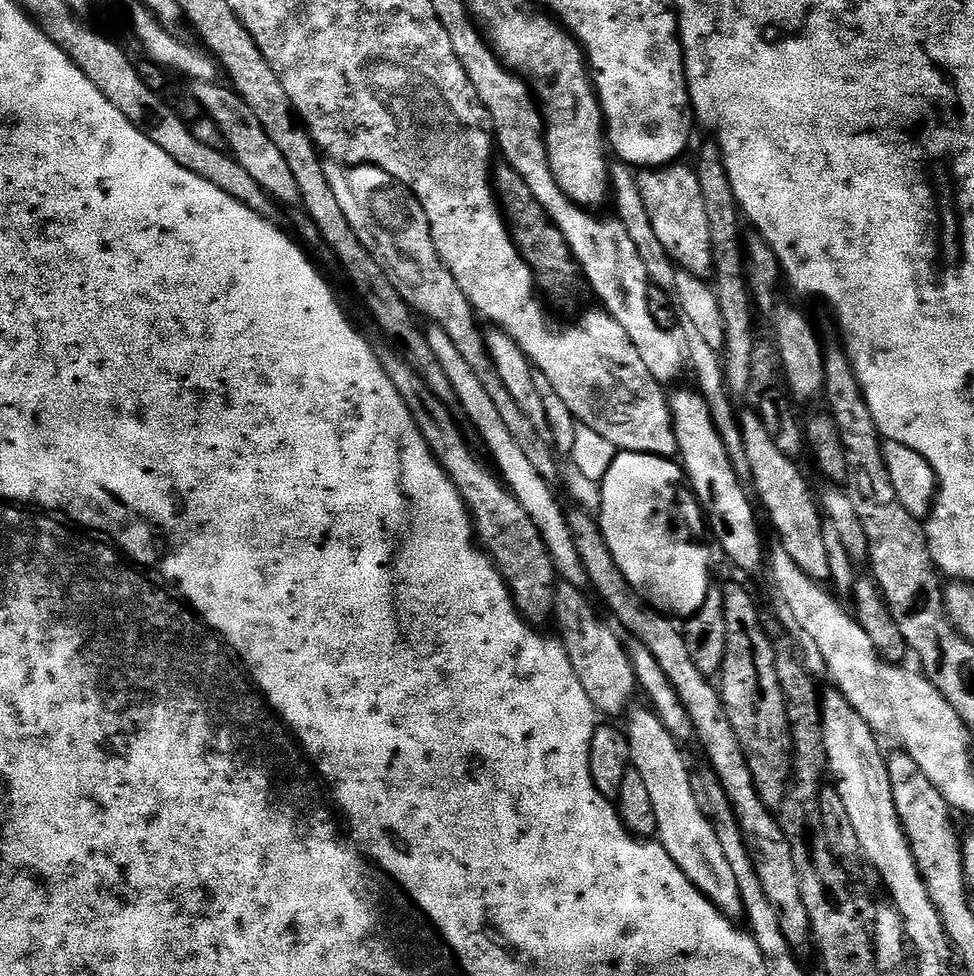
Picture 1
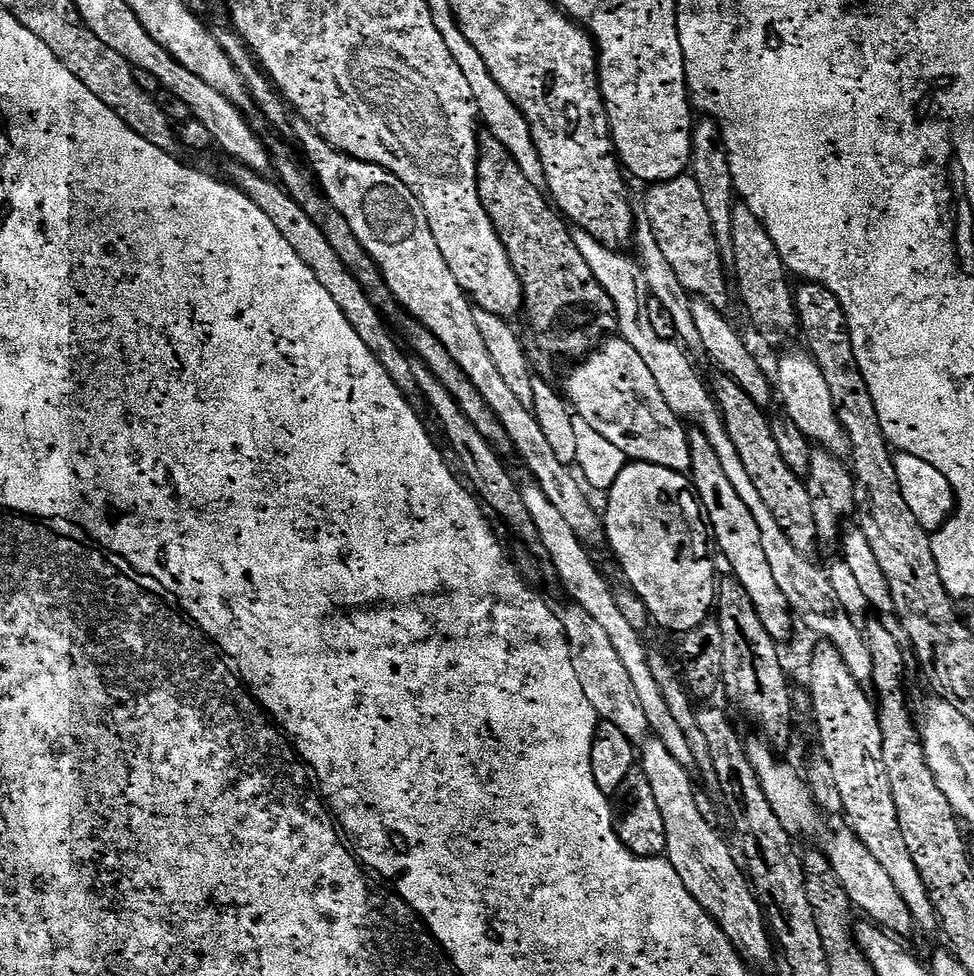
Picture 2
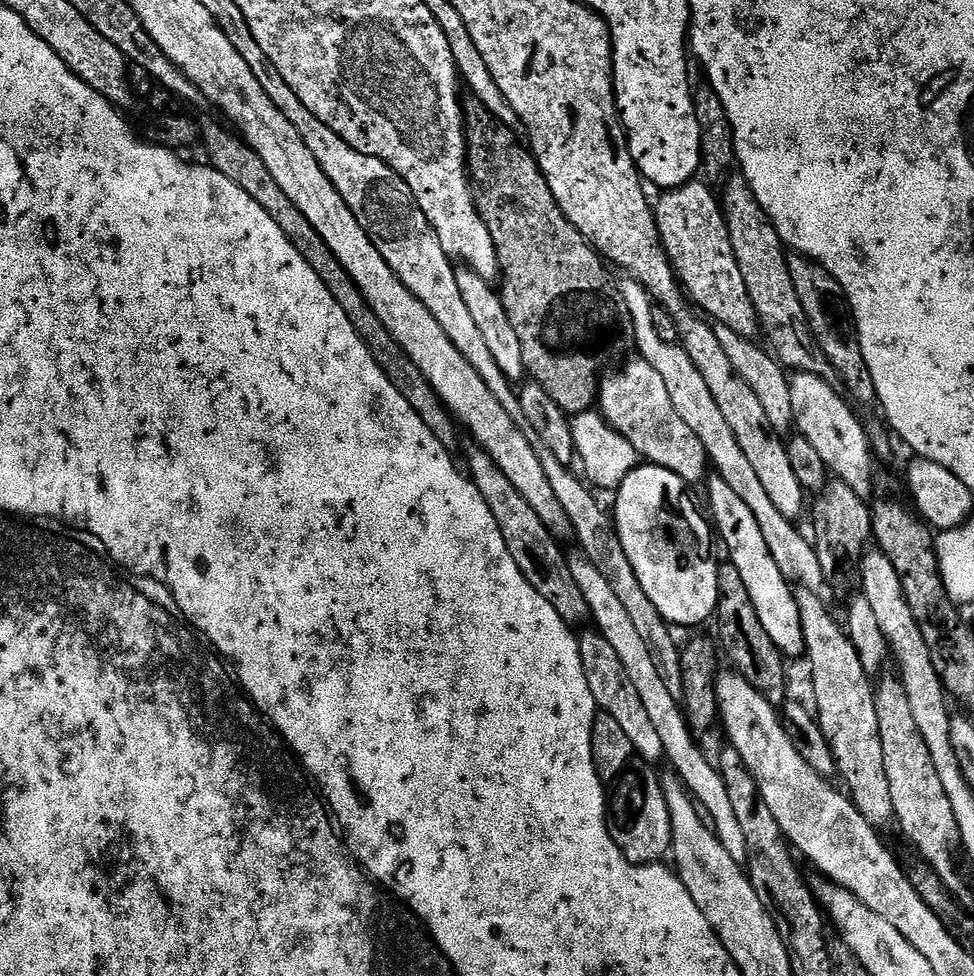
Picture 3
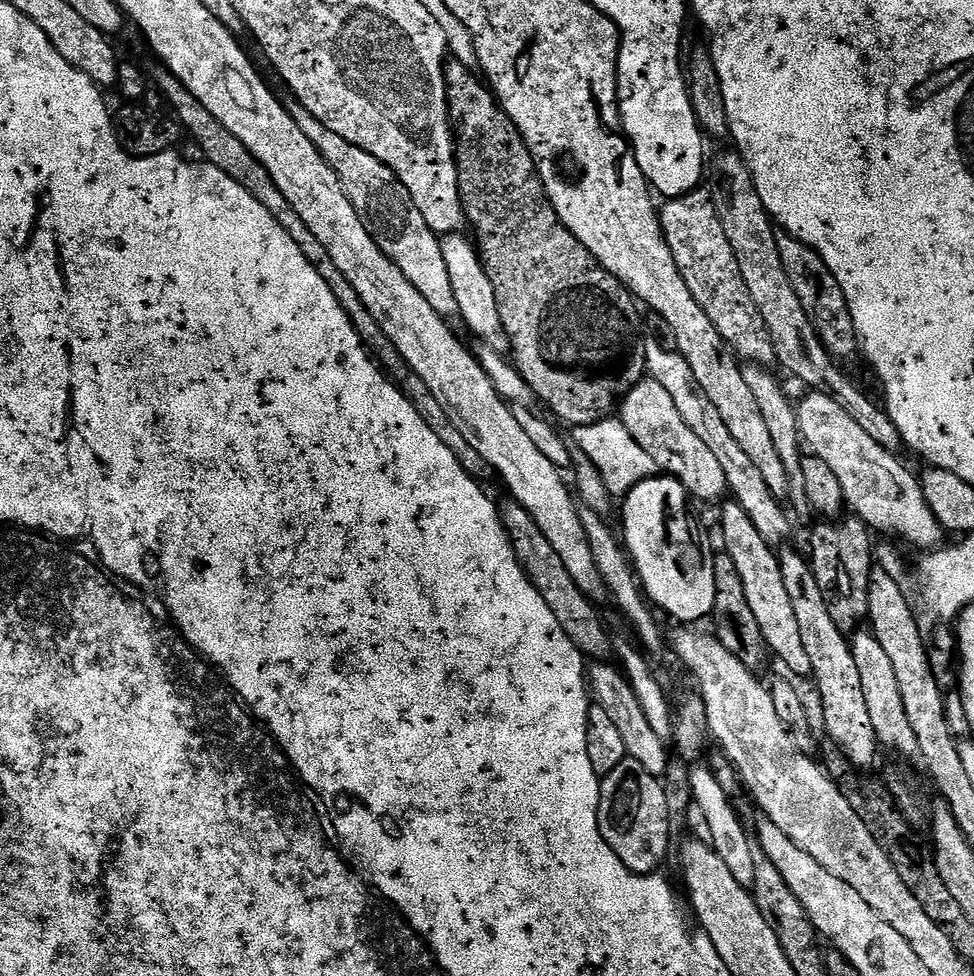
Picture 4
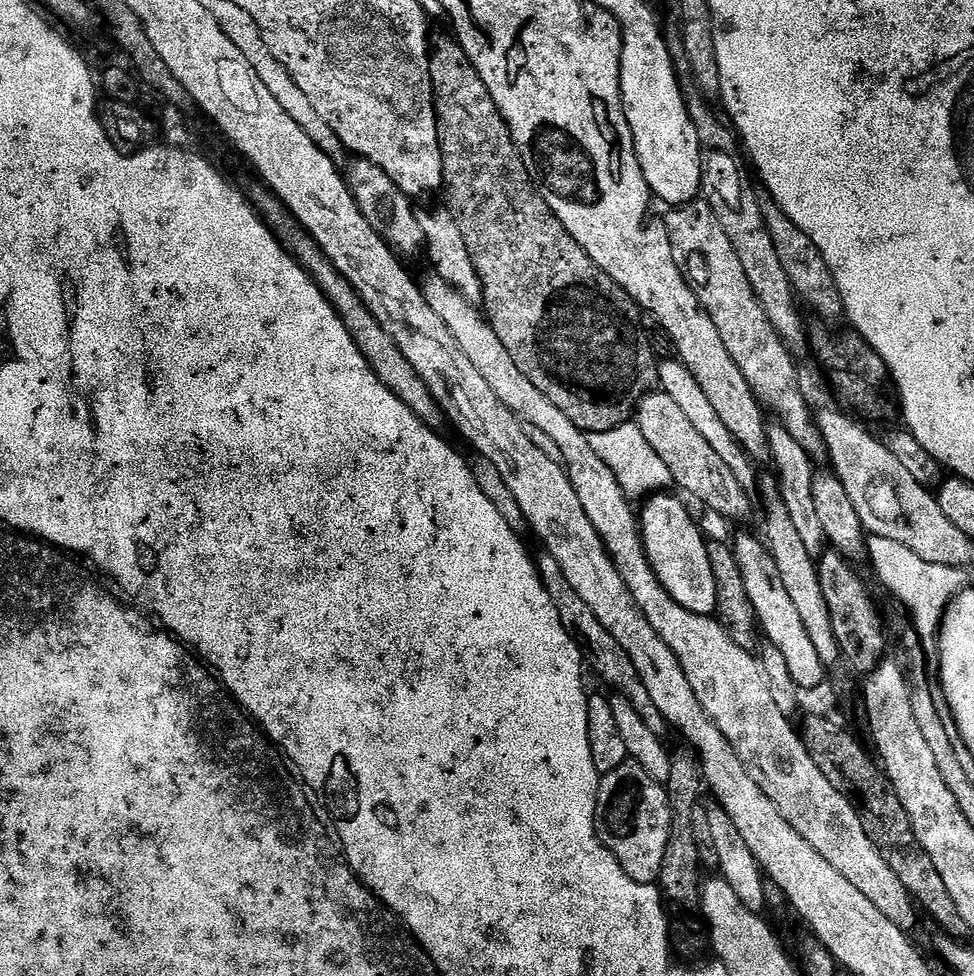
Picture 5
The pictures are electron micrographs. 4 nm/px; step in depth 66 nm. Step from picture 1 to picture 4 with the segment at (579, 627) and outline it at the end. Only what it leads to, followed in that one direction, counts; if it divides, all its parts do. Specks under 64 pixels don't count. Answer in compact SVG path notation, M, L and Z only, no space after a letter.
M608 662L593 663L588 670L588 684L597 705L605 710L614 726L621 732L622 742L626 745L628 757L641 763L642 768L648 774L654 774L658 778L664 777L668 768L667 745L660 741L651 729L641 703L638 702L632 685L621 669L610 666Z

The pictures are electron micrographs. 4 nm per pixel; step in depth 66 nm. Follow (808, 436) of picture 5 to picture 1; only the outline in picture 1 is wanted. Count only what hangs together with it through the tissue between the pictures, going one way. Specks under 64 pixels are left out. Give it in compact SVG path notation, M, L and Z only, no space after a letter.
M677 162L655 170L644 170L638 176L640 189L642 190L642 202L646 202L646 214L650 214L650 223L654 225L654 234L658 237L658 242L662 242L662 250L672 260L673 264L679 266L683 271L694 274L701 278L711 277L712 274L712 243L710 242L710 218L706 218L706 202L702 202L702 186L698 186L698 178L691 167L688 168L684 162Z

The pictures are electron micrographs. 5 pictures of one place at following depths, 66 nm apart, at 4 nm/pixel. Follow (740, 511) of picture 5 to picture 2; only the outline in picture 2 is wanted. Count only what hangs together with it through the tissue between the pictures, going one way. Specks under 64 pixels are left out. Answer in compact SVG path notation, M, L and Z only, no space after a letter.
M622 338L605 339L595 352L577 364L580 365L568 376L566 391L575 415L590 422L602 438L614 442L629 461L691 473L689 429L685 421L666 406L666 398L662 398L654 374L650 374L646 362L642 362L630 342Z

